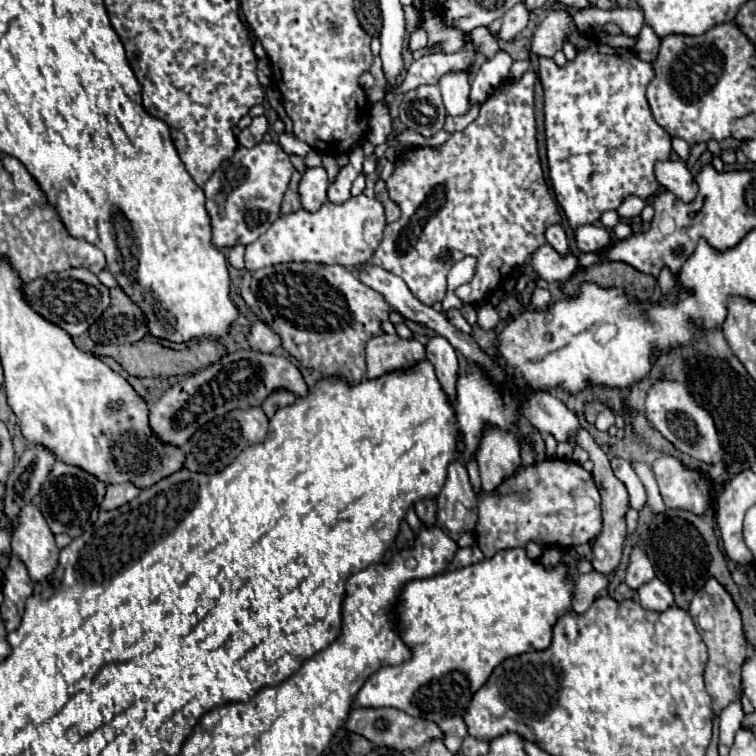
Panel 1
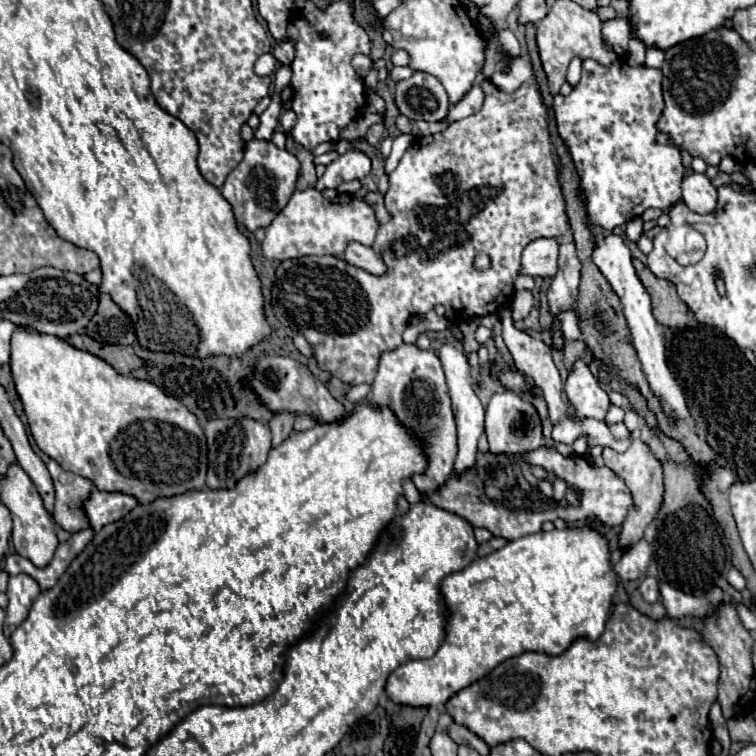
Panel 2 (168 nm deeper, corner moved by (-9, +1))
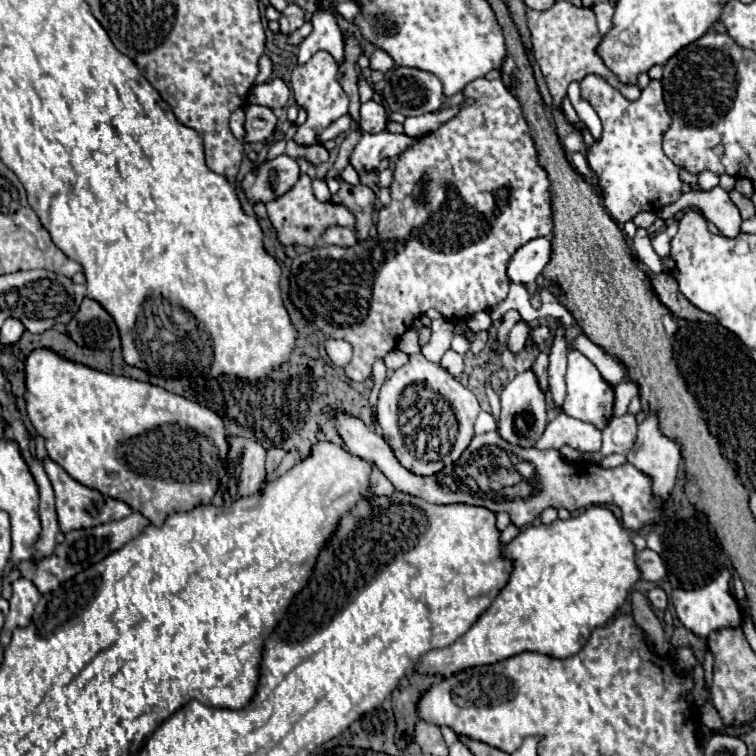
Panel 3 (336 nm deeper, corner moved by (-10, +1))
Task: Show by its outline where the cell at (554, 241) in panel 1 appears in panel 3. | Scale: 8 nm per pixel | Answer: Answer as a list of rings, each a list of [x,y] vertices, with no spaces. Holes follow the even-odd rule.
[[[556,328],[554,342],[552,342],[552,352],[550,352],[550,368],[548,368],[548,390],[554,402],[554,408],[562,408],[564,396],[566,396],[566,384],[564,384],[564,374],[566,374],[566,340],[564,340],[564,330]]]

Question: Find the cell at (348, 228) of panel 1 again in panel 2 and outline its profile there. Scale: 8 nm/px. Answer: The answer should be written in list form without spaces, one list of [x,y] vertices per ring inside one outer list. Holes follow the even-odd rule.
[[[315,188],[295,192],[265,230],[265,240],[261,244],[263,258],[289,260],[299,256],[343,256],[347,244],[351,242],[373,246],[379,222],[375,218],[375,210],[365,200],[367,192],[367,188],[361,188],[355,194],[339,194],[335,200],[325,198]]]

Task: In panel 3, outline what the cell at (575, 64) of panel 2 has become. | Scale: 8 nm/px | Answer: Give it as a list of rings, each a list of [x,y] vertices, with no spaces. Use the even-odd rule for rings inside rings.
[[[572,82],[572,84],[570,84],[570,88],[568,88],[568,98],[570,98],[570,102],[572,102],[576,114],[580,116],[580,120],[588,126],[590,134],[592,134],[596,140],[600,140],[600,136],[602,136],[600,118],[598,118],[596,110],[588,104],[588,100],[582,98],[582,94],[580,94],[580,84],[578,84],[578,82]]]

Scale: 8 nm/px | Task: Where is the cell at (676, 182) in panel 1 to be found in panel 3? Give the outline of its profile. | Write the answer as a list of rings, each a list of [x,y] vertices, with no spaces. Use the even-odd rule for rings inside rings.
[[[720,186],[704,192],[700,188],[684,192],[682,198],[673,204],[665,206],[657,212],[657,216],[663,220],[673,218],[679,211],[686,210],[688,206],[698,206],[704,216],[722,232],[726,238],[736,238],[740,234],[740,210],[738,206],[730,200],[728,192],[722,190]]]

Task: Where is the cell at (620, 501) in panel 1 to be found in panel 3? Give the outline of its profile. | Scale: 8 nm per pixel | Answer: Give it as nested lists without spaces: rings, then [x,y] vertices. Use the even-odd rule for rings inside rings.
[[[656,412],[646,416],[638,426],[638,438],[628,452],[628,462],[652,478],[656,496],[666,498],[672,492],[682,462],[682,450],[678,440],[662,434]]]

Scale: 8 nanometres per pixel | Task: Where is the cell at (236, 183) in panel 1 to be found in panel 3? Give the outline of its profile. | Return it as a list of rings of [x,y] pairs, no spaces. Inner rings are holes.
[[[282,154],[270,162],[262,162],[254,172],[246,174],[246,178],[242,180],[242,188],[252,204],[256,204],[258,200],[270,202],[288,192],[298,176],[298,162]]]

